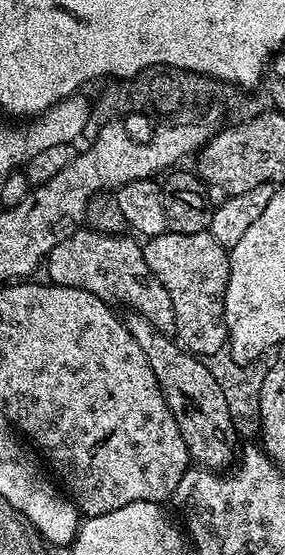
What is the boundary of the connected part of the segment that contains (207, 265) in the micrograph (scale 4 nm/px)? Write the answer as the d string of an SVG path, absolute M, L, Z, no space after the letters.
M167 230L164 235L155 235L145 240L142 248L144 261L148 261L148 269L156 273L160 285L168 289L168 297L172 297L174 310L174 331L183 347L194 352L199 357L210 357L218 350L225 348L228 343L226 330L226 290L230 276L230 256L227 248L221 247L210 236L209 231L200 233L180 233Z

